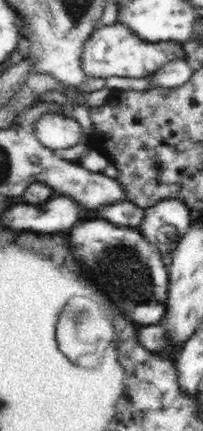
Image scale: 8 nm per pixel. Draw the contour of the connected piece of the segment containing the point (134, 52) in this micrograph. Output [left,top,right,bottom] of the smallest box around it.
[80,22,185,78]

